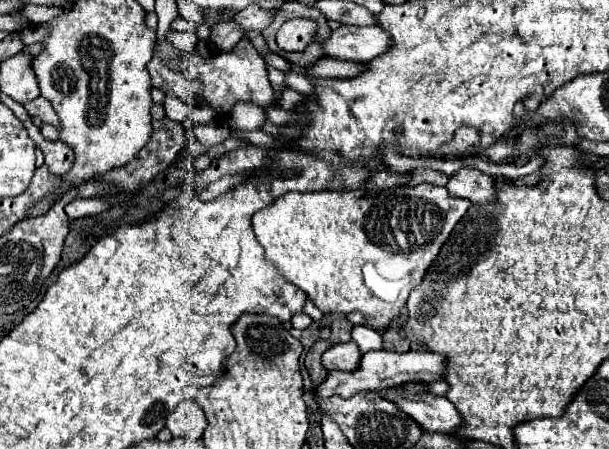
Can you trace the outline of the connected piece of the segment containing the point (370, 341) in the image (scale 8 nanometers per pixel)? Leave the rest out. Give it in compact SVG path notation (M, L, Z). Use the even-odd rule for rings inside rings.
M358 325L352 329L352 339L358 345L362 353L368 353L372 349L382 349L382 337L374 329L368 329L364 325Z

